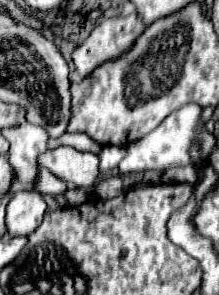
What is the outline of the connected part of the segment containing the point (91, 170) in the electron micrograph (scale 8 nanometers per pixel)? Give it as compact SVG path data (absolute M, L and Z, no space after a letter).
M59 146L41 154L41 166L51 170L63 182L71 182L90 196L90 184L99 175L99 159L95 154L79 152L69 146Z

